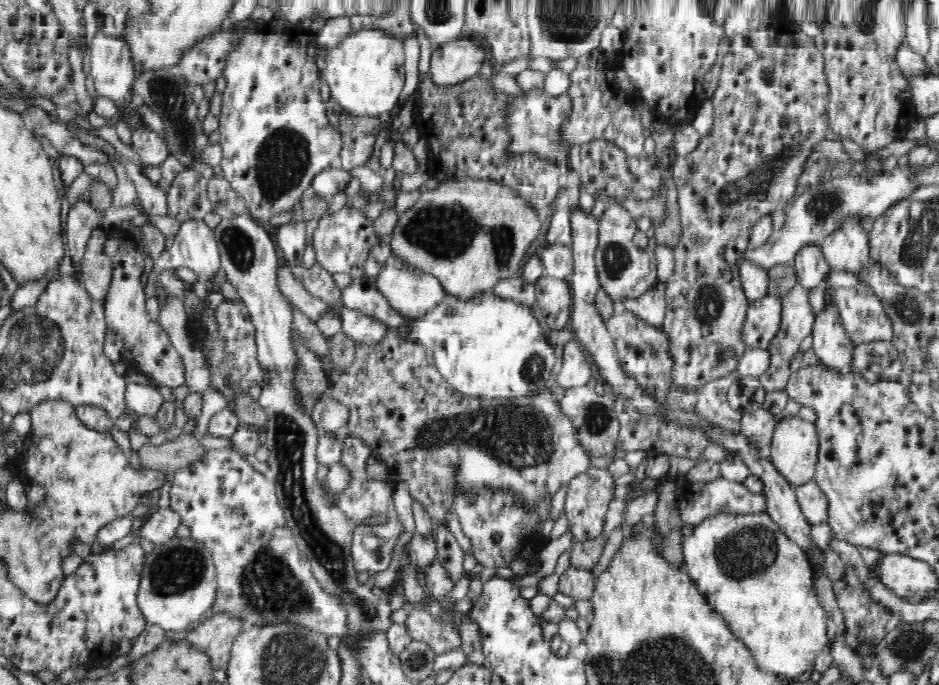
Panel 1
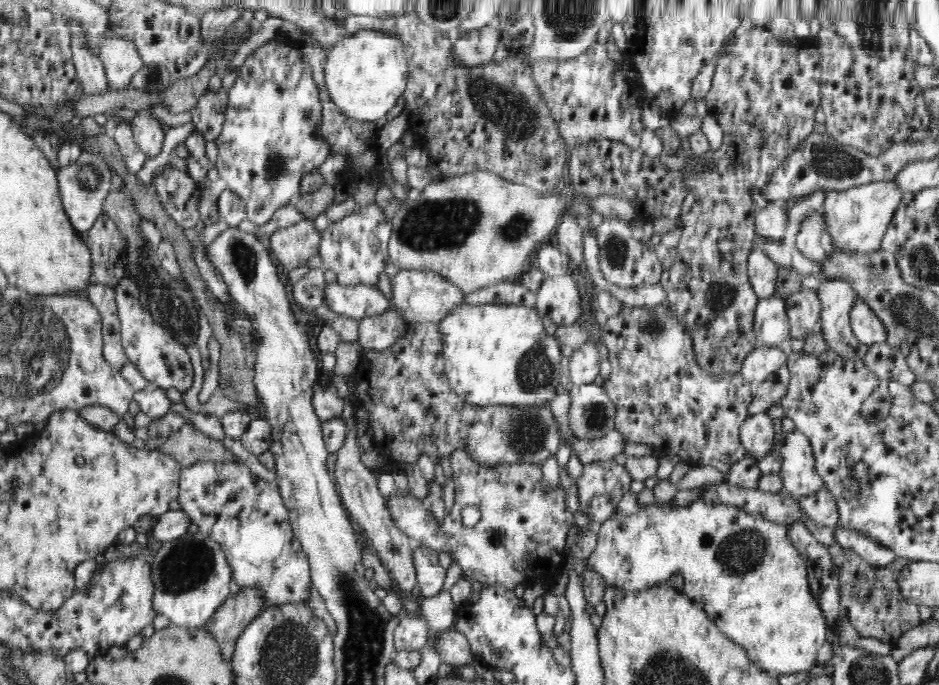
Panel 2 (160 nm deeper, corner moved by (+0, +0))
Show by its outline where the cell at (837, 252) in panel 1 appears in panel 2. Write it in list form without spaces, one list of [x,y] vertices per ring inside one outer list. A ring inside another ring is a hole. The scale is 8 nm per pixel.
[[[892,180],[861,184],[845,191],[826,191],[822,215],[835,252],[868,254],[880,250],[882,235],[901,201],[901,194]]]

